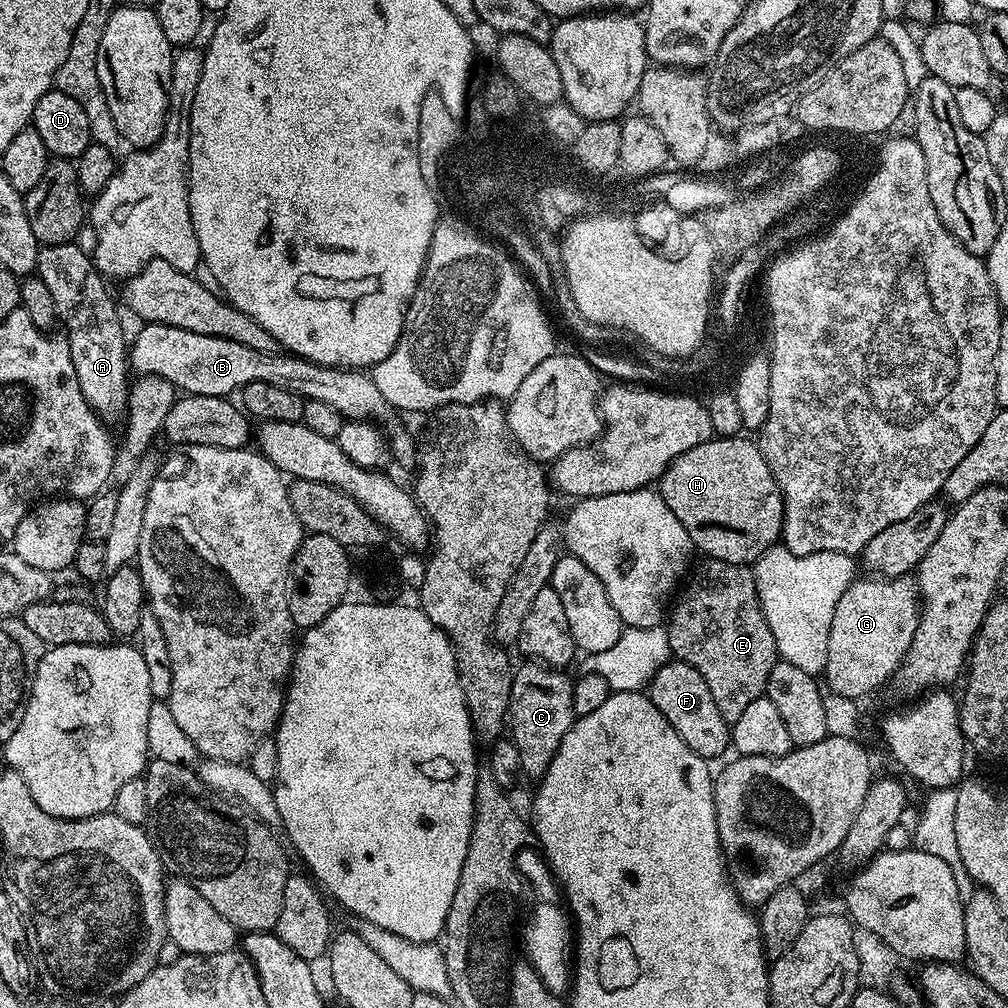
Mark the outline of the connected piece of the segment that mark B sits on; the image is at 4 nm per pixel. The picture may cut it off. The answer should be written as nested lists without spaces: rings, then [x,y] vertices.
[[[145,323],[141,328],[144,329],[137,334],[136,341],[133,339],[130,344],[131,371],[168,379],[177,390],[189,396],[206,394],[228,398],[250,382],[270,382],[270,386],[282,386],[282,390],[290,390],[295,396],[327,402],[342,413],[345,421],[380,422],[390,412],[386,398],[382,398],[382,390],[378,390],[371,375],[363,371],[328,368],[325,364],[315,364],[313,360],[291,354],[250,350],[250,346],[226,338],[194,334],[165,324]]]

